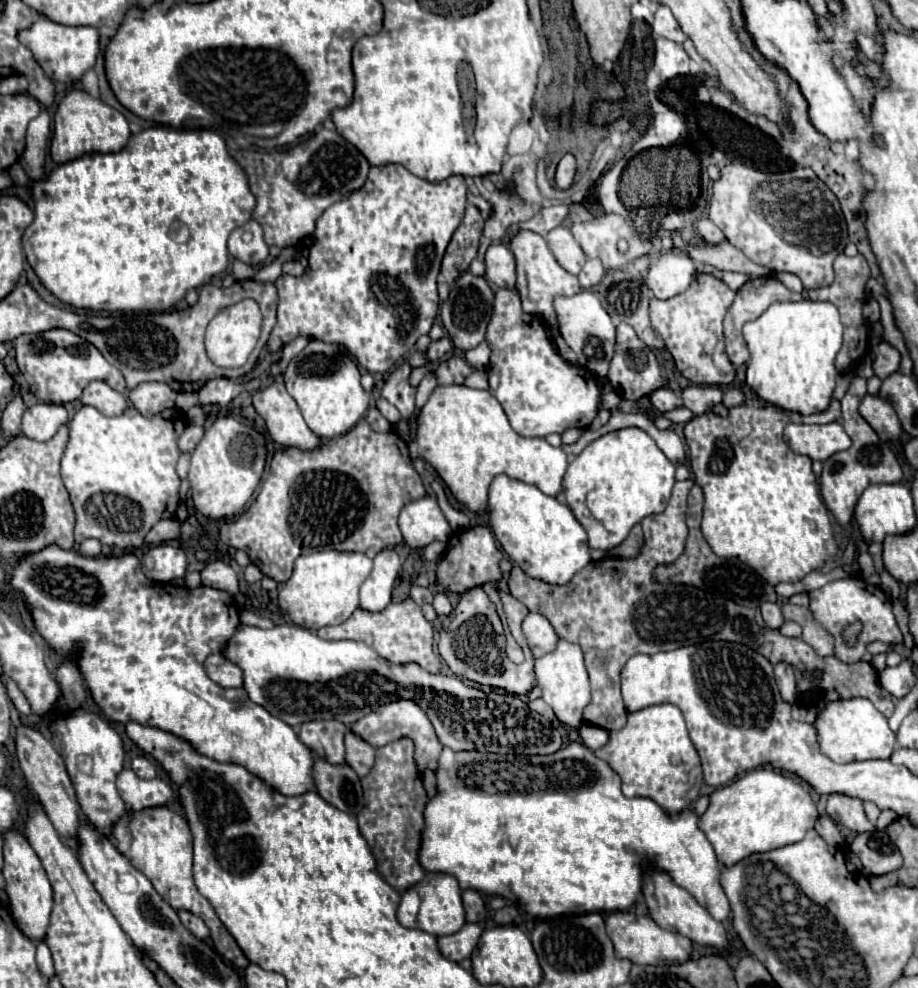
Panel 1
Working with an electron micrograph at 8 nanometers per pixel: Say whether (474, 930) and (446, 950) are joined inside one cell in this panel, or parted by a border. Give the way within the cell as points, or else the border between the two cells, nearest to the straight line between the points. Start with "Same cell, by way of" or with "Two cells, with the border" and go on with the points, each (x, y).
Same cell, by way of (455, 937)

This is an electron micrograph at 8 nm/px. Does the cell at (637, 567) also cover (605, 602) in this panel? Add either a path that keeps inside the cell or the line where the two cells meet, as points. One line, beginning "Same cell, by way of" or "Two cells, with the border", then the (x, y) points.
Same cell, by way of (615, 579)

